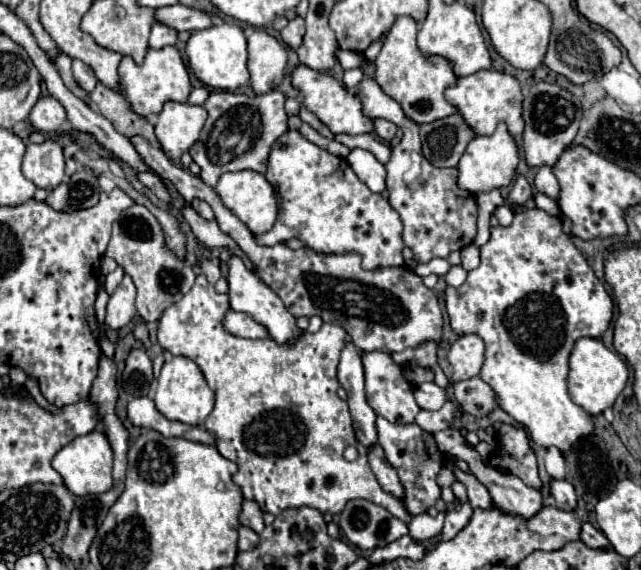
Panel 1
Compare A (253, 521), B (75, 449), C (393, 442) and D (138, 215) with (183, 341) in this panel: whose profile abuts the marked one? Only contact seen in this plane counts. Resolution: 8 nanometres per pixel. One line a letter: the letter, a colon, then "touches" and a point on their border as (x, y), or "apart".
A: touches (256, 502)
B: apart
C: touches (406, 508)
D: touches (177, 300)

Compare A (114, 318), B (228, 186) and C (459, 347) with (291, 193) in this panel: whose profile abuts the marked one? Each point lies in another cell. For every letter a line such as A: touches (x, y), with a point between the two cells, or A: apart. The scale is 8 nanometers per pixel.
A: apart
B: touches (278, 204)
C: apart

